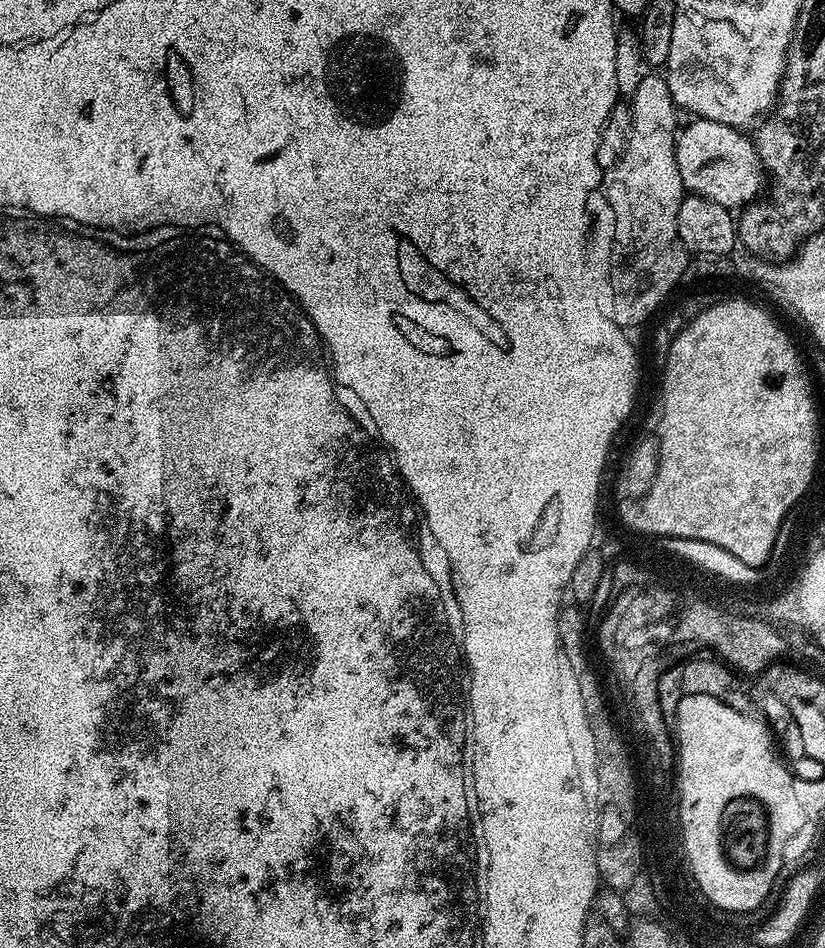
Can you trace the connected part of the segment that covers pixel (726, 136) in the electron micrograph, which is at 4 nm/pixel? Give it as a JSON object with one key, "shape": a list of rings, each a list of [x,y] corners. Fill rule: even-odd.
{"shape":[[[699,118],[690,122],[677,133],[675,144],[675,161],[685,191],[718,202],[729,210],[745,207],[757,199],[766,178],[753,141],[749,137],[747,139],[743,131],[725,123]]]}

